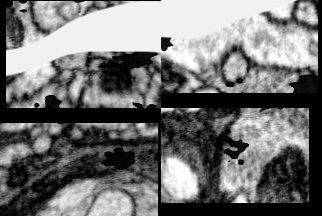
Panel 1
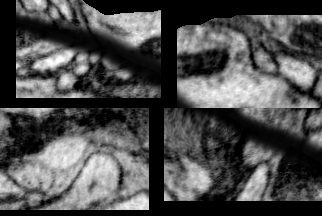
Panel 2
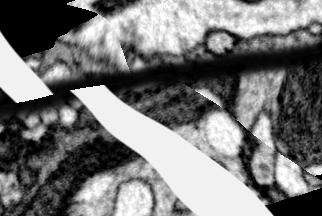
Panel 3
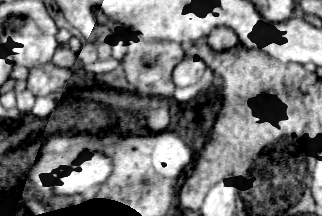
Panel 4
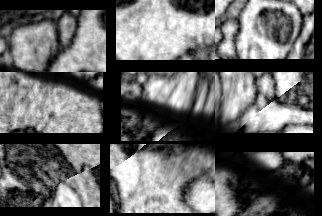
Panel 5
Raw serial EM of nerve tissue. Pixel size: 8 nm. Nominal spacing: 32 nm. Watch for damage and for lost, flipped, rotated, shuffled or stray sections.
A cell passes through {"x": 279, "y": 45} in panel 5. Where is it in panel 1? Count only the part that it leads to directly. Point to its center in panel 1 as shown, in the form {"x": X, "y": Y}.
{"x": 55, "y": 7}

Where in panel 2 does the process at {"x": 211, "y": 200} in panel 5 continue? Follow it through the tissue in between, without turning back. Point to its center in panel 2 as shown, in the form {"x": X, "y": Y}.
{"x": 98, "y": 180}

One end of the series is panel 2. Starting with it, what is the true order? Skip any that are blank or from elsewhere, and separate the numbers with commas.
2, 1, 3, 4, 5

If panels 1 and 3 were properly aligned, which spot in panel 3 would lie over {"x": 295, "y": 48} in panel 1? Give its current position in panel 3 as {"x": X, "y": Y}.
{"x": 282, "y": 11}

